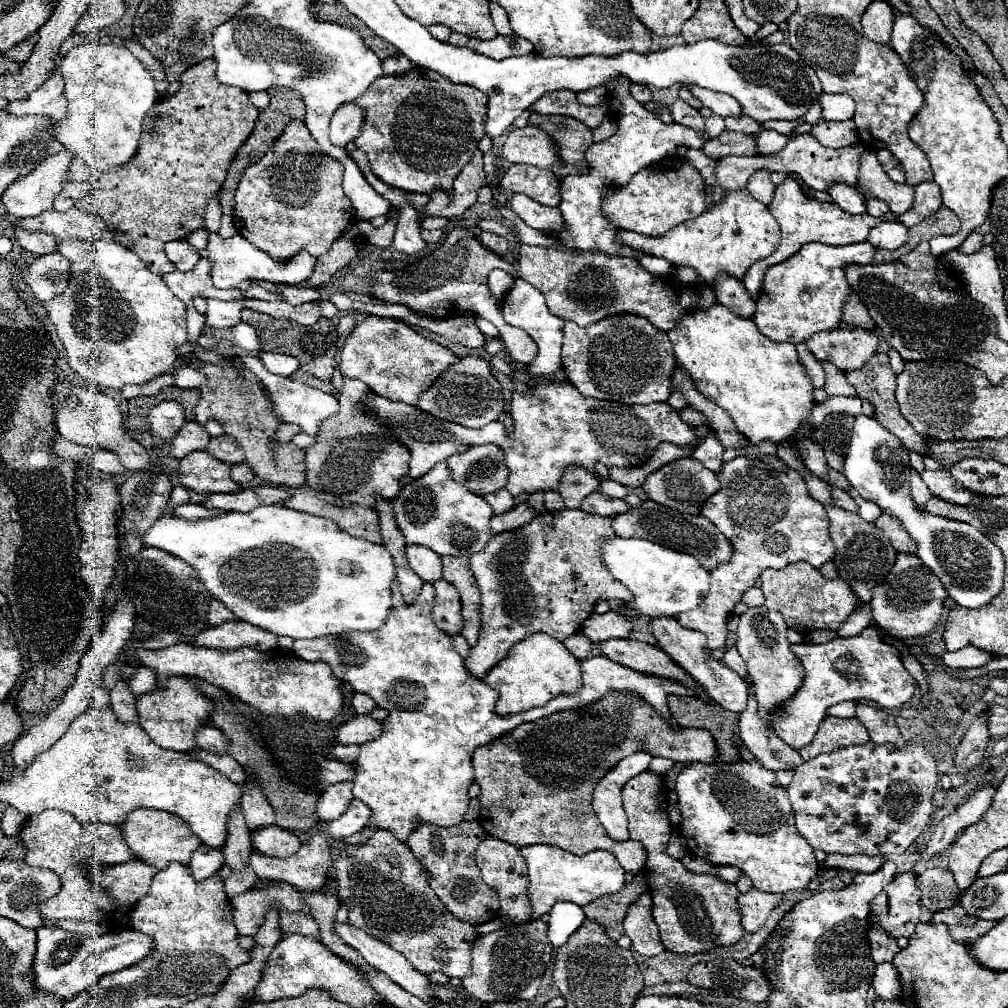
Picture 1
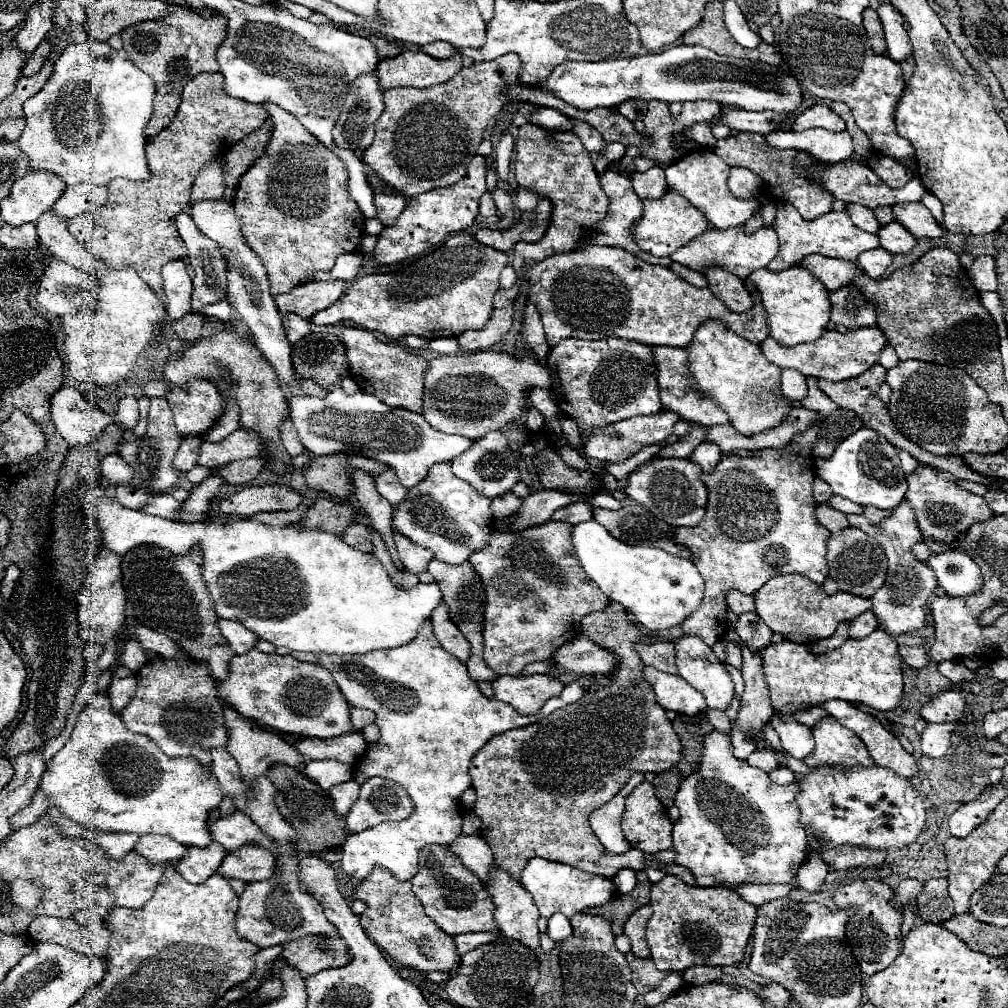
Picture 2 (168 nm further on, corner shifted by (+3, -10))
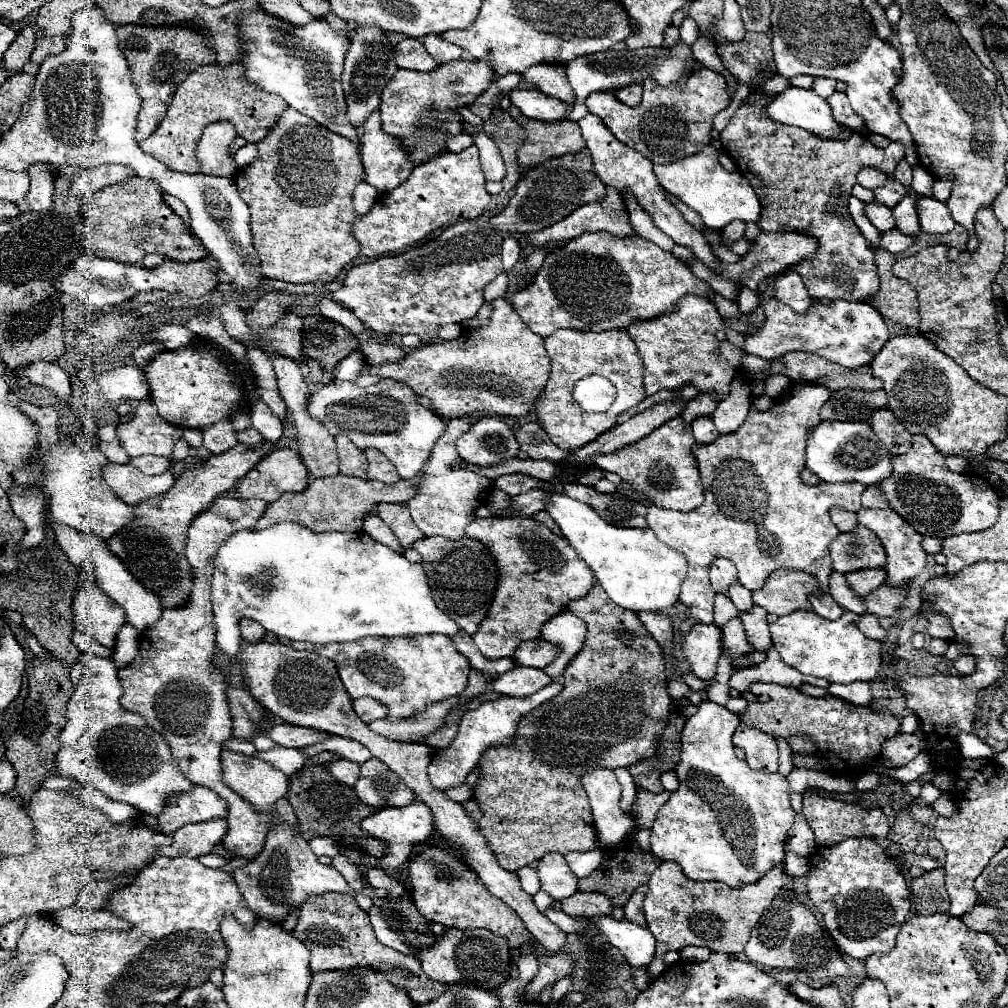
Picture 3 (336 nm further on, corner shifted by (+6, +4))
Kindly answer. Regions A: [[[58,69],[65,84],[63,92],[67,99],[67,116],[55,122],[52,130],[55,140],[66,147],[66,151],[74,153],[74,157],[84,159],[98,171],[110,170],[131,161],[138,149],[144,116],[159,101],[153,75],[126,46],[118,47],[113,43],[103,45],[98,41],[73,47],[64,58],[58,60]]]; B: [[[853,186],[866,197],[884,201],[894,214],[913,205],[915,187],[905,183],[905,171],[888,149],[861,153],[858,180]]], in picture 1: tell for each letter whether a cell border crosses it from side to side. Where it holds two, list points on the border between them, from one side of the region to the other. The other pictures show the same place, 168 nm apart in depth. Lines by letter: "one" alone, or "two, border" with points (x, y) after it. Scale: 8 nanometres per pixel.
A: one
B: two, border (877, 152), (876, 158), (883, 170), (895, 182), (904, 183)

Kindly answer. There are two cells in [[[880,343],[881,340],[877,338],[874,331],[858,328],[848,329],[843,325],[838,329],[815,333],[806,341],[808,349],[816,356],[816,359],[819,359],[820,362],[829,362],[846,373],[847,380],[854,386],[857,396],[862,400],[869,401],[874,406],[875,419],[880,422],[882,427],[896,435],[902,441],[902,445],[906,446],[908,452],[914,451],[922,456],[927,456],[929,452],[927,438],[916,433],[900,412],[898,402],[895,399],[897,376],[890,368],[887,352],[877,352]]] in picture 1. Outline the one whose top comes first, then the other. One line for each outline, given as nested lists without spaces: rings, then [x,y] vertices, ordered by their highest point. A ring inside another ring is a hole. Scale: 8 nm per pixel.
[[[843,325],[831,331],[815,333],[806,341],[820,362],[829,362],[845,373],[861,369],[877,353],[879,340],[874,331],[848,329]]]
[[[877,352],[873,357],[870,357],[870,360],[868,360],[861,369],[855,369],[855,371],[846,373],[846,377],[849,383],[854,386],[857,396],[862,400],[869,401],[872,406],[874,406],[875,419],[880,422],[882,427],[890,430],[893,435],[896,435],[896,437],[902,441],[902,445],[906,446],[908,452],[914,451],[915,453],[922,454],[922,456],[927,456],[929,452],[929,442],[927,438],[916,433],[912,425],[908,423],[908,420],[906,420],[902,412],[900,412],[898,402],[896,402],[895,399],[897,376],[890,367],[887,352]]]

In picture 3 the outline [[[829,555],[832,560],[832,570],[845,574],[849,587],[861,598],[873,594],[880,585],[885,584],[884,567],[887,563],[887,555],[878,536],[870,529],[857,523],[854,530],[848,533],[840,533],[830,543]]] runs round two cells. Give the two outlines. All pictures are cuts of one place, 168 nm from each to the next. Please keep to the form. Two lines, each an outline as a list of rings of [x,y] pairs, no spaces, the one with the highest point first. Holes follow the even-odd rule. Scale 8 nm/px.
[[[861,523],[848,533],[838,534],[830,543],[829,555],[832,570],[842,574],[860,572],[861,569],[883,569],[887,563],[882,542]]]
[[[861,569],[860,572],[845,574],[849,587],[861,598],[873,594],[880,585],[885,584],[885,572],[883,569]]]

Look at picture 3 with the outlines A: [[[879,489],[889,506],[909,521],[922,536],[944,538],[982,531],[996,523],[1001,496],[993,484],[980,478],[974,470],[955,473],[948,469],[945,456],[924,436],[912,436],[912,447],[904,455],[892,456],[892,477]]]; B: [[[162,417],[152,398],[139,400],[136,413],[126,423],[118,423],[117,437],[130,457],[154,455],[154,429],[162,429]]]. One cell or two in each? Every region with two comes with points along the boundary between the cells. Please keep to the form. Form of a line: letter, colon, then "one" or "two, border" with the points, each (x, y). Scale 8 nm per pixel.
A: one
B: one

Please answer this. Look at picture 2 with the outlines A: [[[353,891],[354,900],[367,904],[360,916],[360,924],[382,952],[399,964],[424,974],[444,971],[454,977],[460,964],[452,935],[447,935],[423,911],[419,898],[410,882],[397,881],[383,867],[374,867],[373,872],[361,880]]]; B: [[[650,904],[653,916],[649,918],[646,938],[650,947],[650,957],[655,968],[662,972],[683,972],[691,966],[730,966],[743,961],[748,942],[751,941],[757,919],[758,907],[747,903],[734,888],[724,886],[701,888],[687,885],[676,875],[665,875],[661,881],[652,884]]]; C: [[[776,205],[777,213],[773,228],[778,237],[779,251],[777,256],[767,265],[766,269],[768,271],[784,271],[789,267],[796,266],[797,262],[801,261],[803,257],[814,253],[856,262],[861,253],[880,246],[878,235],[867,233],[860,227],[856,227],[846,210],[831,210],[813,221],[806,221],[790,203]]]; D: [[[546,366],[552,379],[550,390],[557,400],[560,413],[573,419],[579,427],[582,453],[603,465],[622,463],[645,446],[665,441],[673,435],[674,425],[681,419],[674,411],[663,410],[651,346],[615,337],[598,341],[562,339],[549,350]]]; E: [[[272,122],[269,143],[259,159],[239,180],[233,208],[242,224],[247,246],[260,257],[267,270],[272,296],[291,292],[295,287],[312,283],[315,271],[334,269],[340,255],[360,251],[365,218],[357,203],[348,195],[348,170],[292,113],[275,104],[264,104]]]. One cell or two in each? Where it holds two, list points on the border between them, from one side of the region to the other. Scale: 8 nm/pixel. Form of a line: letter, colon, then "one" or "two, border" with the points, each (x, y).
A: one
B: one
C: one
D: two, border (662, 410), (659, 409), (652, 414), (631, 416), (605, 425), (596, 429), (584, 444)
E: one

